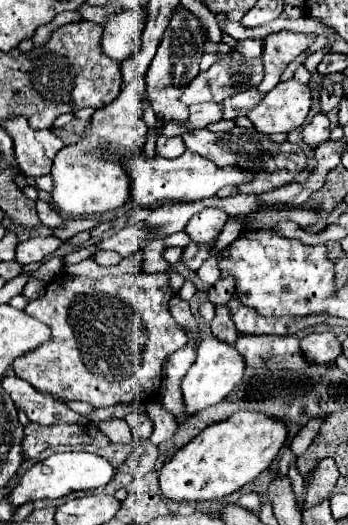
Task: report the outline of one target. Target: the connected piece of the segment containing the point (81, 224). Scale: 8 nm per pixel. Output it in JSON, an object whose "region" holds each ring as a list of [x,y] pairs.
{"region":[[[76,218],[76,220],[64,220],[62,228],[54,228],[52,234],[60,240],[68,240],[72,236],[76,236],[78,232],[90,230],[92,226],[96,226],[100,220],[90,220],[90,218]]]}

